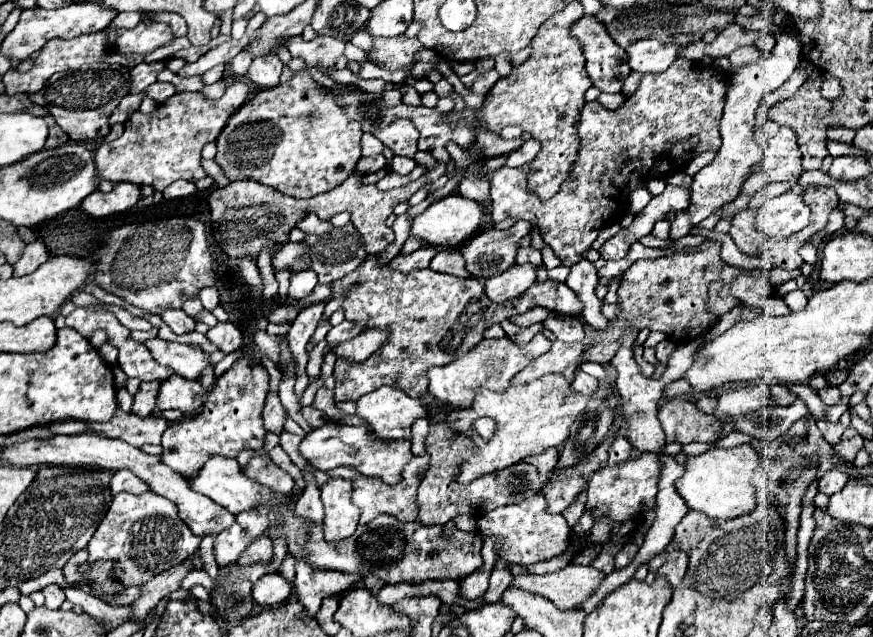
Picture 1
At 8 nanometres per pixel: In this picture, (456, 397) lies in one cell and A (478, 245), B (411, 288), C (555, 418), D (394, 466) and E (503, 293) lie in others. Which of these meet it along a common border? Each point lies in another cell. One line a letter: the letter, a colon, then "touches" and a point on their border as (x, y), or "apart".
A: apart
B: touches (448, 364)
C: touches (478, 392)
D: apart
E: apart

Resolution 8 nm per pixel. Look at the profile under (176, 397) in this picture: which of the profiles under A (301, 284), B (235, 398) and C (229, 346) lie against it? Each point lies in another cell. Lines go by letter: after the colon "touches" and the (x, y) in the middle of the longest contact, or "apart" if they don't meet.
A: apart
B: touches (202, 407)
C: apart

